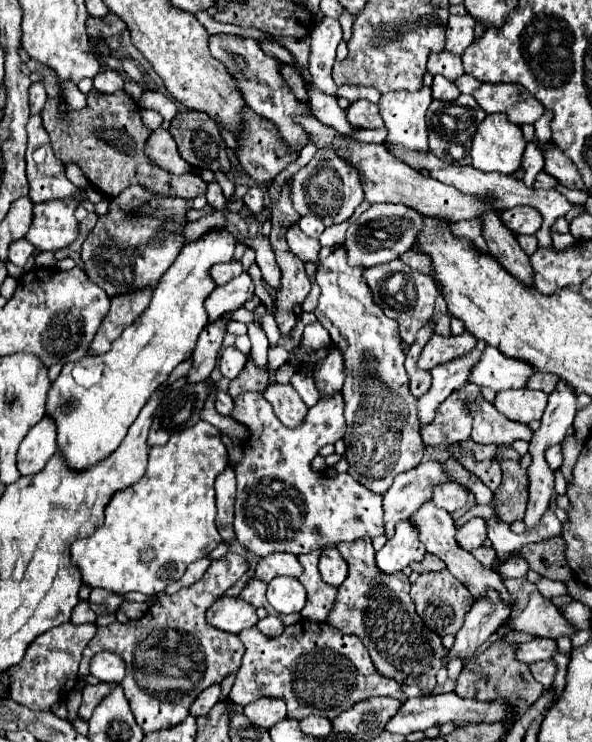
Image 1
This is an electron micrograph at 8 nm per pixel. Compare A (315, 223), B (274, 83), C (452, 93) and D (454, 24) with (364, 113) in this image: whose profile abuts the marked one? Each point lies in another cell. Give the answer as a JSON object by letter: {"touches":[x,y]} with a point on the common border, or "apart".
{"A":"apart","B":"apart","C":"apart","D":"apart"}

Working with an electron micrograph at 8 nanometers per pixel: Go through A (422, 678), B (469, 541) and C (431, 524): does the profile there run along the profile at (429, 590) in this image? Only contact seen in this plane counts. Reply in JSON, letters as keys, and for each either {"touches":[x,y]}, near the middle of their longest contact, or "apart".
{"A":{"touches":[419,616]},"B":"apart","C":{"touches":[460,582]}}

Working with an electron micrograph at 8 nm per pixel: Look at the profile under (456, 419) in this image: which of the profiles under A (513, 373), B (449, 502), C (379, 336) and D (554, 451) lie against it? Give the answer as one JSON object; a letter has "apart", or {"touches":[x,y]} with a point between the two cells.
{"A":{"touches":[475,383]},"B":"apart","C":{"touches":[421,437]},"D":"apart"}

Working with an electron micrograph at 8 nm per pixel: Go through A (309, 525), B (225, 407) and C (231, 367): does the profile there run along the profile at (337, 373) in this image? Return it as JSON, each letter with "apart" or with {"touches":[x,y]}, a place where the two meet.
{"A":{"touches":[330,395]},"B":"apart","C":"apart"}

